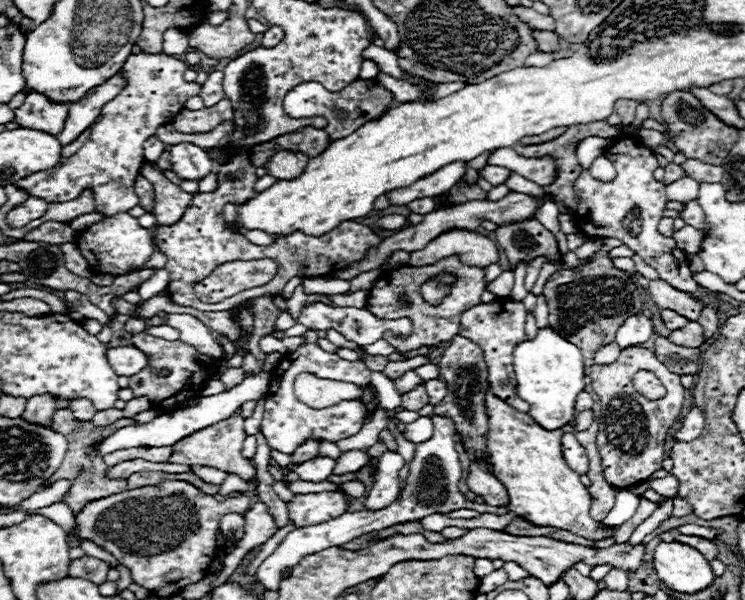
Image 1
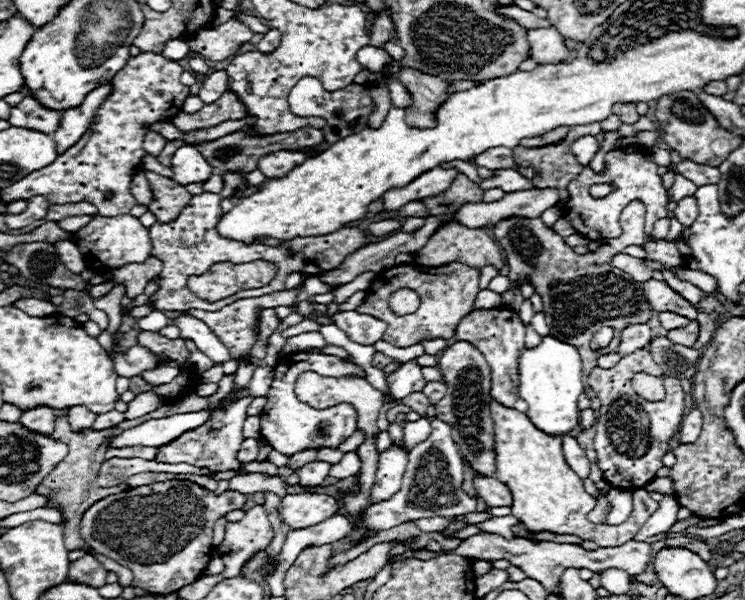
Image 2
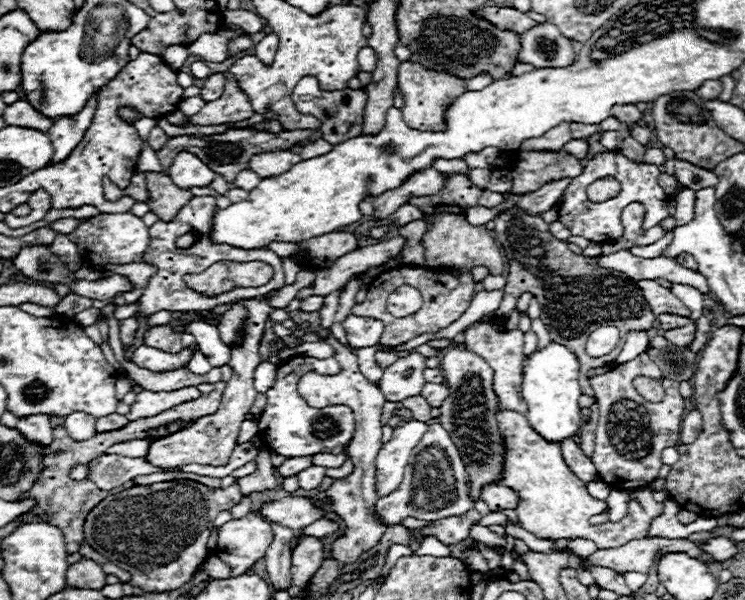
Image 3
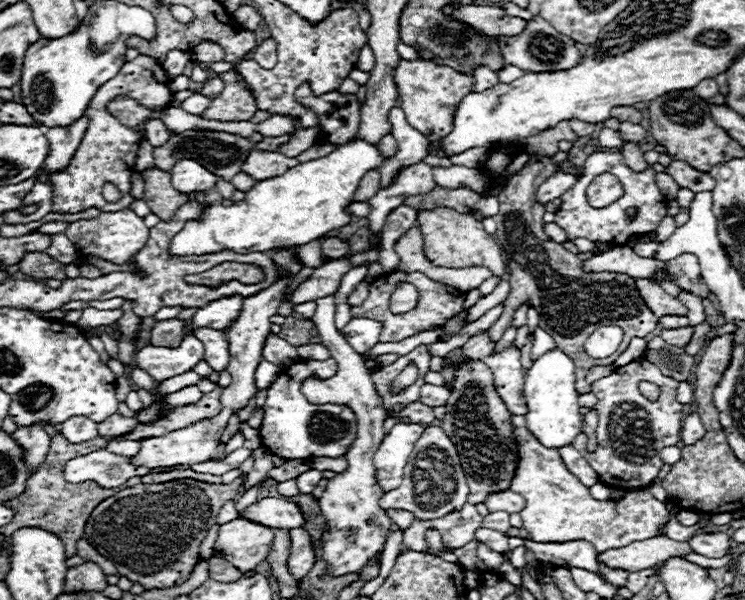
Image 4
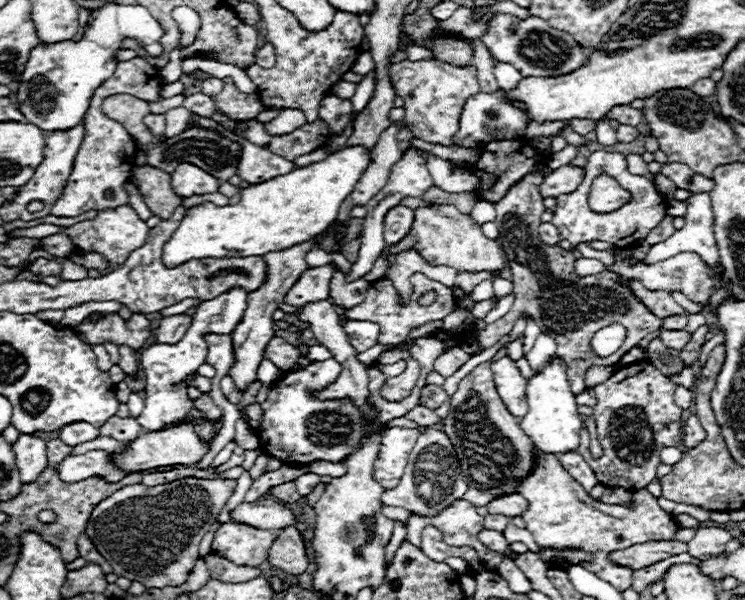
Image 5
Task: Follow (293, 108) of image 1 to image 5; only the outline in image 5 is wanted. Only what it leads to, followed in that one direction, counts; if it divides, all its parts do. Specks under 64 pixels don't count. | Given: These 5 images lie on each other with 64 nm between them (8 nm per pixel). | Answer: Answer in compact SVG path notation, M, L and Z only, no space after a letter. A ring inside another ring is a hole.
M324 96L320 100L320 118L332 128L332 134L342 134L344 126L350 122L352 114L352 104L350 100L340 100L336 96Z

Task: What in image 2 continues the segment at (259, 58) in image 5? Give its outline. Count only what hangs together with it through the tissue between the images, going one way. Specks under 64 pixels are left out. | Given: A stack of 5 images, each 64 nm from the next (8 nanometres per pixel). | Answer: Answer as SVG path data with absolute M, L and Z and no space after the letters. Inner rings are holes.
M268 30L264 34L264 38L258 42L258 50L264 52L264 54L270 54L270 52L274 52L278 48L278 44L280 44L280 32Z

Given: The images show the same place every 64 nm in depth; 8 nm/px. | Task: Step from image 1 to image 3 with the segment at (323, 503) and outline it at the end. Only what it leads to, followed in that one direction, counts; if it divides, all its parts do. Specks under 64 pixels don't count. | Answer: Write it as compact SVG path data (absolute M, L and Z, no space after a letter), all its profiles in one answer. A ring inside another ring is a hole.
M286 496L280 500L264 502L258 512L268 522L276 522L292 530L306 528L308 524L316 522L322 516L320 504L312 504L312 500L298 498L298 496Z

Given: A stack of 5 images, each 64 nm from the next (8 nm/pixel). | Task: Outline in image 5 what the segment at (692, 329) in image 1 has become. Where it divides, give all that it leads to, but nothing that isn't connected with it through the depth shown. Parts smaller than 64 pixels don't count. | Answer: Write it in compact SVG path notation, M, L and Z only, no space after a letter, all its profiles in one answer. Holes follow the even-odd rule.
M660 330L660 340L664 342L666 348L674 348L674 350L680 350L684 348L684 344L688 344L690 340L690 334L686 330Z

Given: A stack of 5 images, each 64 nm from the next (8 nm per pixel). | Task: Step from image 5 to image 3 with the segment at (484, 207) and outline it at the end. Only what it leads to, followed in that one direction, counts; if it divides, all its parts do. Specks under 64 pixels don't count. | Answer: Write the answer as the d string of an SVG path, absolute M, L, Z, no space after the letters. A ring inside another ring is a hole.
M484 190L480 200L478 200L478 206L486 206L486 208L496 208L500 206L502 202L502 194L500 192L490 192L490 190Z

